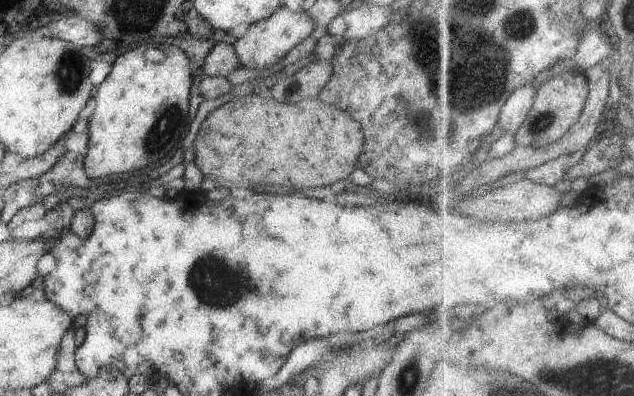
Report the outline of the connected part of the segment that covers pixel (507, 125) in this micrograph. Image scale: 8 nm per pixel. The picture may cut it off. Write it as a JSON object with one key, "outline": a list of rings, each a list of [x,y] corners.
{"outline":[[[526,84],[512,94],[501,114],[500,124],[504,132],[510,132],[516,137],[517,132],[524,127],[538,95],[539,88],[534,84]]]}

